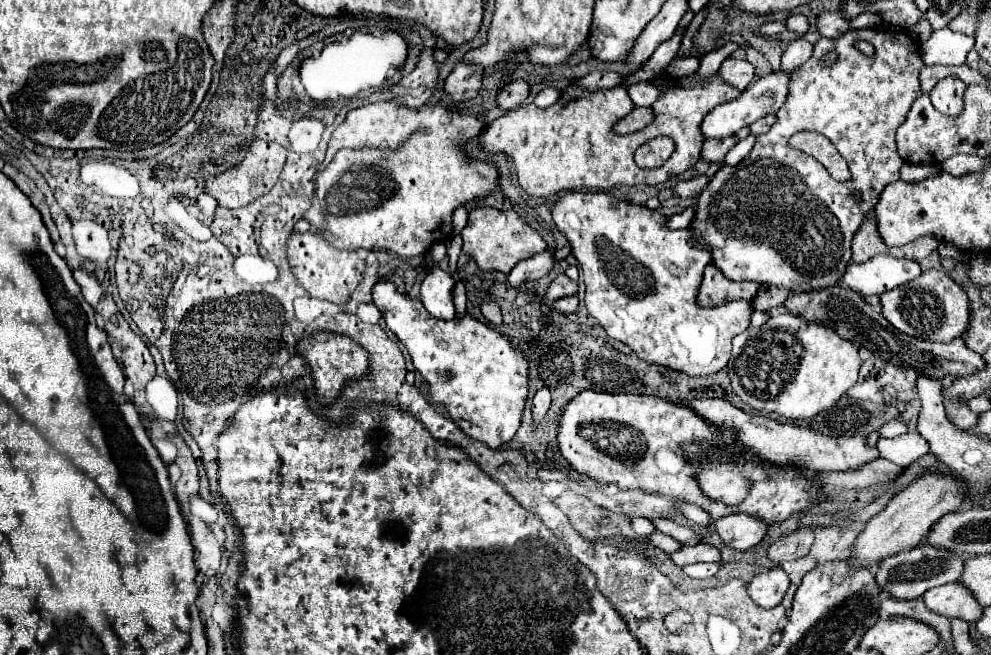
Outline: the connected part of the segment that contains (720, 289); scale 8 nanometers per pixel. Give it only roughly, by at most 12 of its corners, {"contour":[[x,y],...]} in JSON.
{"contour":[[707,265],[697,305],[753,299],[759,283],[729,281]]}

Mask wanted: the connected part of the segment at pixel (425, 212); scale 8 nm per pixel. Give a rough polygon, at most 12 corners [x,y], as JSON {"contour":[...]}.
{"contour":[[433,109],[399,149],[341,149],[319,173],[321,237],[425,253],[495,189],[459,145],[479,117]]}

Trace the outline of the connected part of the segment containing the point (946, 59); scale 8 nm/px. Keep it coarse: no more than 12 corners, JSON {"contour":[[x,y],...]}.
{"contour":[[933,31],[921,45],[927,65],[963,65],[975,37]]}

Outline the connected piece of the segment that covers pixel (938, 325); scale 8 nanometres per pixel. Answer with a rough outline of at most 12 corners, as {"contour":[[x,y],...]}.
{"contour":[[947,271],[881,295],[901,333],[949,343],[969,325],[969,299]]}

